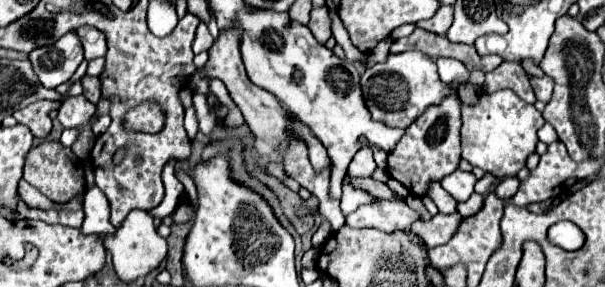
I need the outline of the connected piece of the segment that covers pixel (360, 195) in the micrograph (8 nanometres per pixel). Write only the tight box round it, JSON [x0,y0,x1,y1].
[341,173,377,217]

